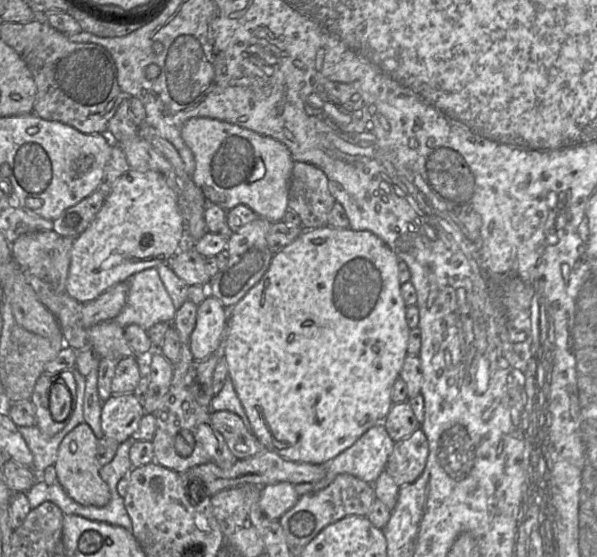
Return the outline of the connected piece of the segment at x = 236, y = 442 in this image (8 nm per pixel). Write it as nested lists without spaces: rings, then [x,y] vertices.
[[[223,410],[212,412],[210,419],[238,460],[250,458],[265,450],[255,434],[247,430],[239,415]]]

